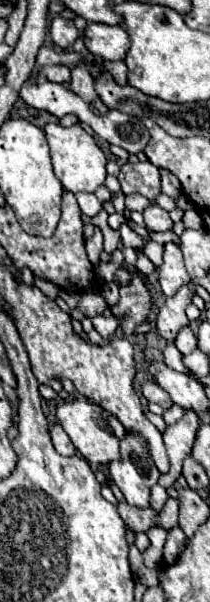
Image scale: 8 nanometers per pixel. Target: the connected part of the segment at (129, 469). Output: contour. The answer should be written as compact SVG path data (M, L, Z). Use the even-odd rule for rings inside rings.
M127 430L123 442L119 442L119 454L121 458L109 464L109 476L117 482L129 504L149 506L149 490L159 480L159 470L155 470L147 440Z

